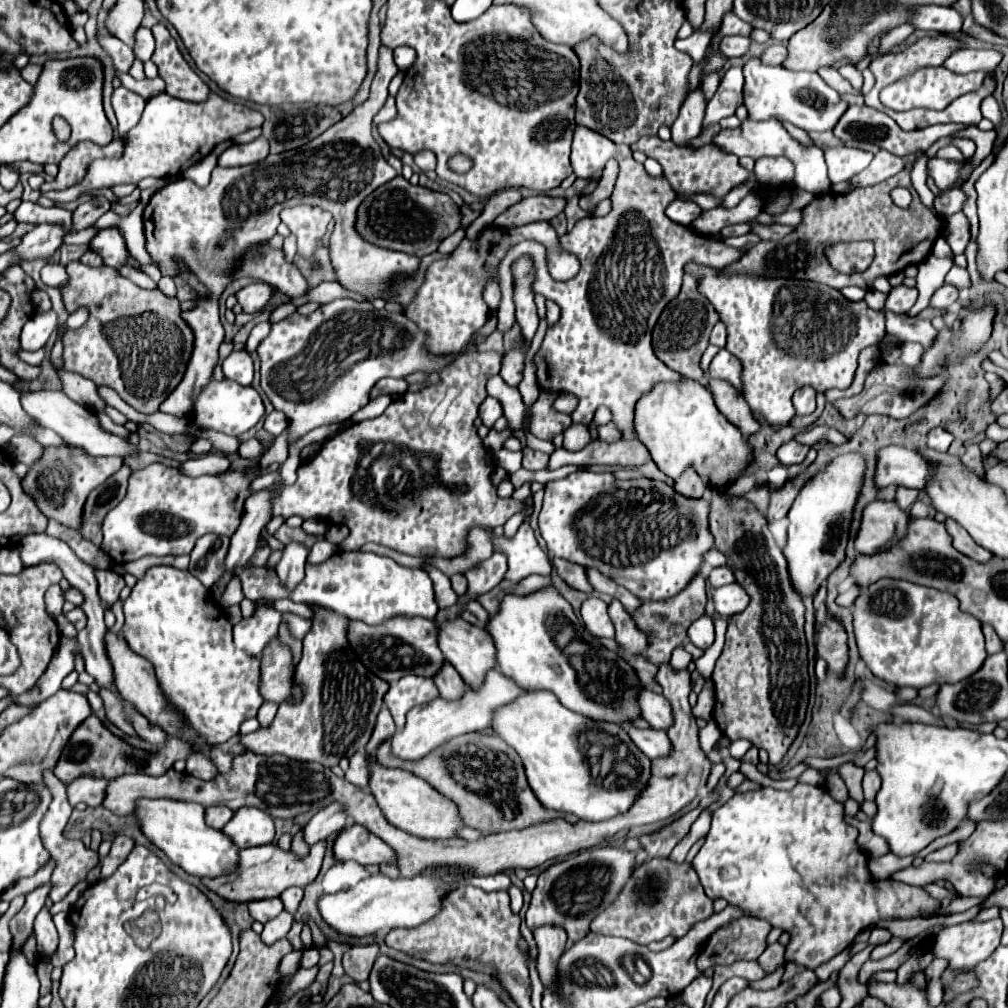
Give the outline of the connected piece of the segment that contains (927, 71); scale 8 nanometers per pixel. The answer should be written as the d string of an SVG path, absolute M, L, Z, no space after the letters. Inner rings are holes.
M943 66L919 67L917 71L901 77L899 81L885 87L881 91L881 103L889 109L895 109L895 111L909 111L913 107L945 109L959 95L981 89L991 75L993 75L991 71L973 71L973 73L967 73L967 75L951 75L951 71L947 71Z

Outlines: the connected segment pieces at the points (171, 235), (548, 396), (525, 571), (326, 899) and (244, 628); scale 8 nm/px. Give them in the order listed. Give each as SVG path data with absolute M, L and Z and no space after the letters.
M381 47L379 71L371 83L369 99L361 107L355 107L355 111L349 113L345 119L341 119L341 123L335 123L329 131L325 131L317 139L309 141L305 147L285 151L281 155L267 155L267 159L263 159L261 163L255 163L255 165L233 167L233 169L215 167L209 187L203 187L203 189L193 187L193 183L189 183L189 179L177 179L173 183L165 185L163 189L159 189L151 197L151 201L145 209L145 227L147 227L145 249L147 249L147 253L159 265L163 275L181 277L181 269L179 269L177 261L183 261L187 265L187 269L207 287L205 295L197 295L197 299L195 299L197 305L193 309L181 313L183 321L191 327L191 331L195 335L193 353L191 353L191 359L187 363L187 371L185 371L181 383L161 403L159 409L163 413L187 417L189 411L193 409L193 399L197 397L197 391L201 391L203 383L207 383L211 379L213 367L217 365L217 351L219 351L219 345L223 343L223 325L219 323L219 297L225 291L225 287L233 281L233 271L237 271L245 253L257 245L267 243L275 235L277 225L279 225L279 213L283 209L295 207L295 205L313 205L313 207L321 207L321 209L327 209L329 213L333 213L335 229L331 233L331 263L339 275L339 283L349 291L355 291L365 297L391 297L391 293L393 293L389 289L391 277L395 273L413 273L417 269L419 259L415 255L377 247L377 245L365 241L355 227L357 209L365 201L365 197L397 175L395 169L383 159L381 147L377 145L377 141L371 135L371 121L379 113L379 109L385 105L387 85L397 75L397 71L399 69L393 61L393 51L389 51L387 47Z
M539 391L539 399L531 407L531 421L529 431L545 441L551 441L555 435L563 433L571 427L571 417L565 413L559 413L553 409L553 403L557 399L557 393L553 391Z
M523 521L515 537L493 537L493 549L503 553L507 557L509 569L505 573L505 579L511 583L519 583L527 575L549 575L551 563L547 555L541 551L533 529L529 527L529 521Z
M379 873L359 881L347 891L323 895L319 899L319 911L333 931L347 937L365 937L393 927L417 927L439 911L445 887L455 881L459 881L459 875L435 881L433 875L421 875L421 879L389 879Z
M257 601L255 615L249 619L241 619L233 625L235 647L245 651L249 657L261 659L265 647L277 637L277 629L281 623L281 613L271 609L269 601Z

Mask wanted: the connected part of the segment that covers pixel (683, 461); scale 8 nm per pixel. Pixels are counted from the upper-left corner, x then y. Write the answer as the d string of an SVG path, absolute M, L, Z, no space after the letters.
M685 379L685 383L659 383L653 387L653 391L643 395L635 407L635 427L637 439L649 449L657 467L671 479L679 479L687 469L693 469L699 477L707 479L709 487L721 489L729 487L739 475L743 475L747 471L745 467L751 465L749 459L753 459L753 447L749 447L749 441L717 411L711 391L697 381Z

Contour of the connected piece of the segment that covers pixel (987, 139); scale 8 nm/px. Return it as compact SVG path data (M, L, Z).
M967 127L967 129L961 129L961 131L955 131L951 135L951 139L959 139L959 137L965 137L965 139L973 139L976 145L976 151L972 157L972 161L961 171L961 179L967 181L971 176L973 170L979 166L983 157L987 157L993 149L993 141L997 137L997 131L991 129L991 131L981 131L979 127Z

